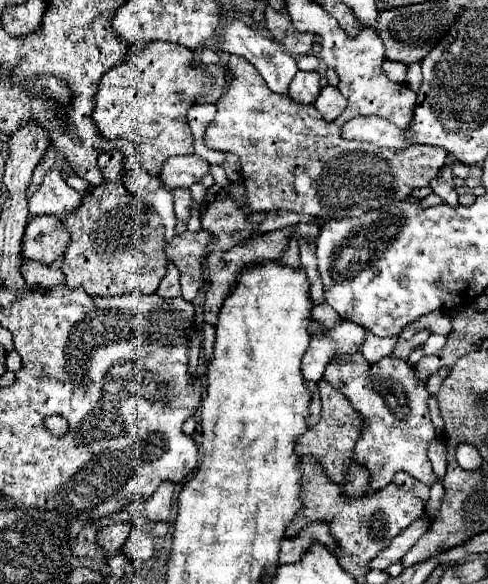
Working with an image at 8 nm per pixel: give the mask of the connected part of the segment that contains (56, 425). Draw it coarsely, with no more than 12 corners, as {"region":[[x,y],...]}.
{"region":[[59,415],[47,417],[45,426],[57,437],[65,435],[67,421]]}

